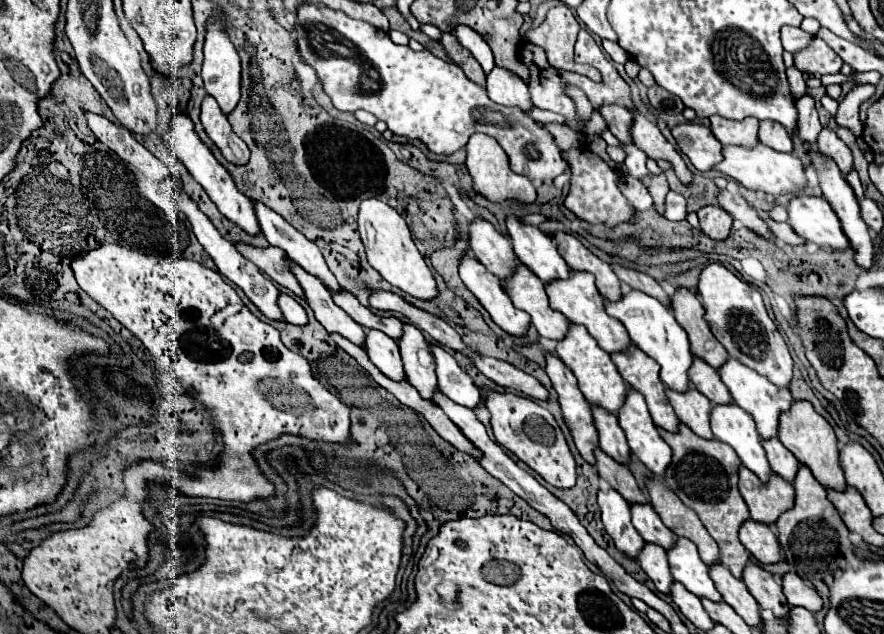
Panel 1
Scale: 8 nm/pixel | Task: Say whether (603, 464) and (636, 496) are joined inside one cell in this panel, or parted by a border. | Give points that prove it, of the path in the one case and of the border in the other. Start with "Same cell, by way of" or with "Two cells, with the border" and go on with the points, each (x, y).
Same cell, by way of (621, 480)

